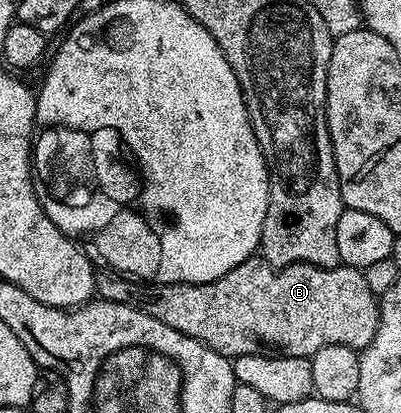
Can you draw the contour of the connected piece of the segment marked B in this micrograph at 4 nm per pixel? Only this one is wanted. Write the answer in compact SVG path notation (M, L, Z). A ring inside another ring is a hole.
M252 256L246 258L241 265L233 268L229 272L225 272L225 276L221 276L212 282L205 284L189 284L188 282L174 282L173 284L147 284L132 280L130 277L124 276L118 272L96 273L95 276L95 294L102 301L116 302L117 304L125 304L126 306L137 306L144 310L149 316L153 316L153 320L161 320L161 324L169 324L169 328L173 328L177 332L181 332L185 336L189 336L193 340L197 340L203 346L207 346L213 352L223 354L226 358L236 359L243 354L262 354L265 348L271 352L288 354L289 356L297 356L298 358L310 358L316 354L321 348L329 348L329 344L345 344L349 348L362 351L373 340L373 336L379 327L379 307L380 299L369 288L369 284L365 284L365 276L363 270L354 266L344 266L342 264L326 270L320 266L310 266L308 262L294 262L292 266L280 266L278 268L270 266L268 262L264 262L262 257Z

